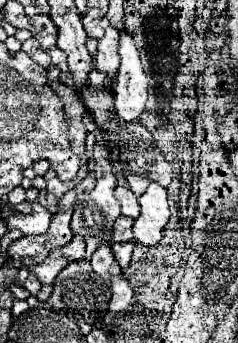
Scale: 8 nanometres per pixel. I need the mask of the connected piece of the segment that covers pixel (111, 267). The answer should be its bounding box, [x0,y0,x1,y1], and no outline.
[90,244,120,282]

